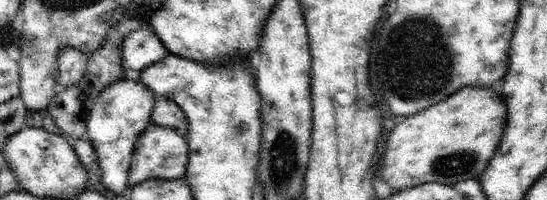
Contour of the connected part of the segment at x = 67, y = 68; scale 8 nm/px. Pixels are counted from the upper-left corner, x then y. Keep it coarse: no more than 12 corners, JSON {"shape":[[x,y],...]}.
{"shape":[[77,47],[59,53],[57,85],[65,90],[83,79],[90,55]]}

